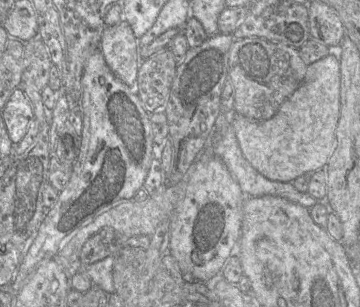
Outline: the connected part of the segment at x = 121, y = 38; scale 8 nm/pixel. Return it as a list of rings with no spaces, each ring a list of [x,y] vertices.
[[[125,20],[106,26],[100,41],[100,50],[114,75],[136,91],[137,75],[141,64],[139,39]]]

